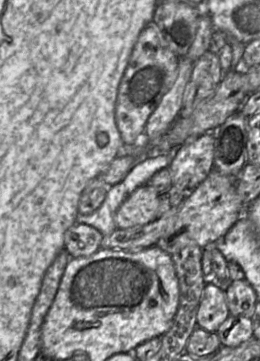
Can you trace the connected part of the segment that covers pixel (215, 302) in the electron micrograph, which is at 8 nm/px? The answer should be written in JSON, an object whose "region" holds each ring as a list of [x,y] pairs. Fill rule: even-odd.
{"region":[[[217,281],[207,283],[197,313],[197,327],[216,332],[230,316],[224,287]]]}

